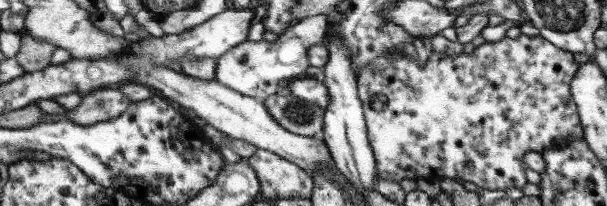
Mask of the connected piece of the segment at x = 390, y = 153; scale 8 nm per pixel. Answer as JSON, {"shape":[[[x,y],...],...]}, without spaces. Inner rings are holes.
{"shape":[[[523,33],[518,38],[504,37],[495,43],[485,42],[474,48],[473,52],[466,53],[462,51],[460,56],[448,56],[448,54],[433,51],[427,59],[425,66],[418,66],[418,60],[409,58],[404,50],[394,54],[394,62],[388,64],[382,70],[372,70],[372,68],[360,68],[357,76],[357,90],[360,100],[363,104],[363,113],[365,124],[367,125],[368,139],[376,157],[376,180],[382,179],[387,181],[408,180],[417,181],[420,178],[425,178],[431,182],[440,181],[442,178],[462,179],[466,182],[473,182],[482,188],[488,190],[506,190],[510,187],[518,187],[522,189],[526,186],[524,164],[524,155],[528,151],[542,152],[546,147],[558,145],[562,141],[568,141],[568,137],[576,137],[580,139],[583,136],[583,128],[581,126],[577,106],[574,102],[571,93],[571,82],[574,78],[579,64],[574,61],[574,53],[562,50],[548,42],[540,35],[528,36]],[[376,94],[384,94],[388,98],[387,107],[383,110],[374,110],[371,106],[371,96]]]}

